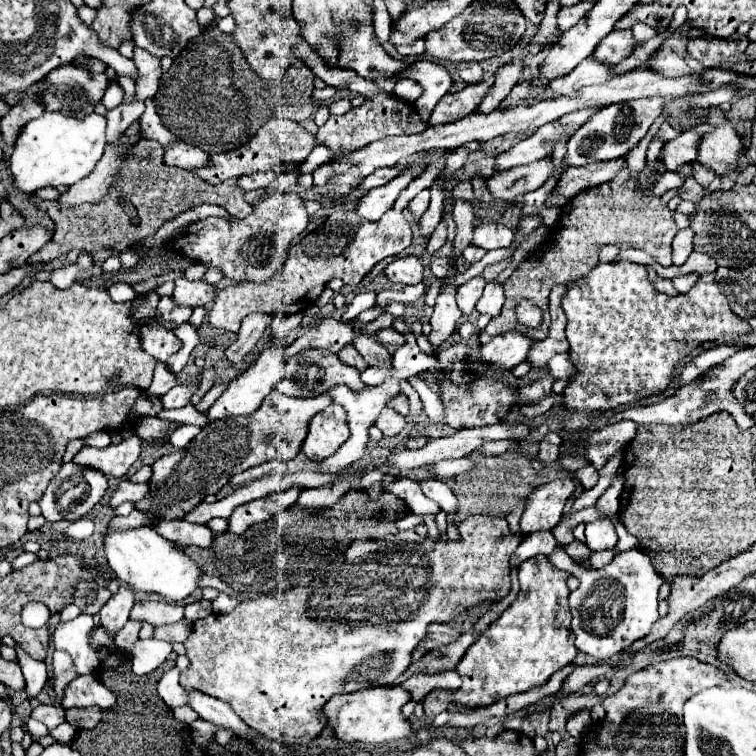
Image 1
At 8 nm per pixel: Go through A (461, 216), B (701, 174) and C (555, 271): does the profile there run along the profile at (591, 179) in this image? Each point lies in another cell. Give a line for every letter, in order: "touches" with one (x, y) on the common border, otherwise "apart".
A: apart
B: apart
C: touches (609, 179)

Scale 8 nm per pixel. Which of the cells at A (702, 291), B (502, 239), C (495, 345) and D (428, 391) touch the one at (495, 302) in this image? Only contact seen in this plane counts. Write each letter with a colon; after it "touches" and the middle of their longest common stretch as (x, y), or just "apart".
A: apart
B: apart
C: apart
D: apart

